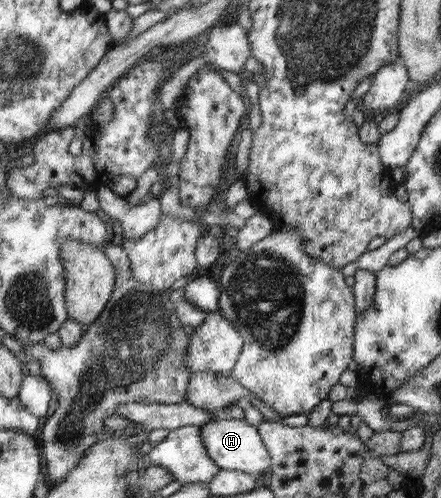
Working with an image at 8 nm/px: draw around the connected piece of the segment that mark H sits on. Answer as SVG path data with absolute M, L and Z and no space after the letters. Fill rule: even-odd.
M220 416L211 419L202 426L202 443L214 459L218 467L228 471L242 471L252 476L268 473L272 469L272 456L261 438L255 425L250 425L245 419L233 419Z

